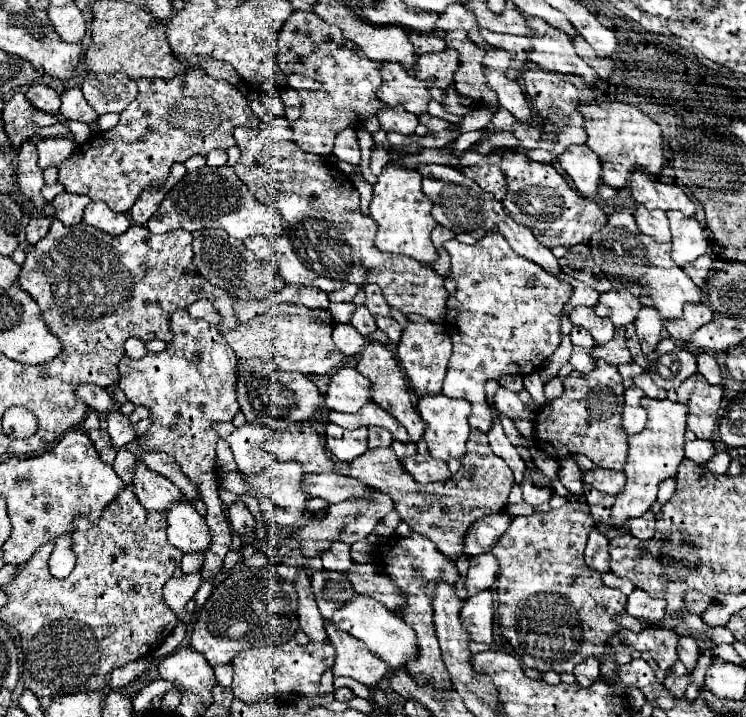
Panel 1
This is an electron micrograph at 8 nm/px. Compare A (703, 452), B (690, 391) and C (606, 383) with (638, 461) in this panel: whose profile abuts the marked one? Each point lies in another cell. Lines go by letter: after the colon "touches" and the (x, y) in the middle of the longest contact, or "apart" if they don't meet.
A: touches (683, 449)
B: touches (686, 412)
C: touches (627, 452)

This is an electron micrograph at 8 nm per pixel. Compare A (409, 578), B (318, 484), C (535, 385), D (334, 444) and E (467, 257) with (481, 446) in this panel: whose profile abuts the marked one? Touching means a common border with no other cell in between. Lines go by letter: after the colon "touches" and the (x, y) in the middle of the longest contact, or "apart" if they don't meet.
A: touches (434, 544)
B: touches (359, 481)
C: apart
D: touches (359, 455)
E: touches (478, 430)

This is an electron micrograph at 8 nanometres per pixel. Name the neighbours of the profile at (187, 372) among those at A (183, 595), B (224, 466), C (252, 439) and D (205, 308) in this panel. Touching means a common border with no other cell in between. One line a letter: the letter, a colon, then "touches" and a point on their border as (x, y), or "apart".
A: touches (197, 585)
B: touches (215, 457)
C: touches (214, 428)
D: touches (197, 317)

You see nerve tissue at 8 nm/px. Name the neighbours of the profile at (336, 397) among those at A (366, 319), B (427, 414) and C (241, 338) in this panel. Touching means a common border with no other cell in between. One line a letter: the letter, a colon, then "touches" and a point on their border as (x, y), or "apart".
A: apart
B: apart
C: touches (338, 369)

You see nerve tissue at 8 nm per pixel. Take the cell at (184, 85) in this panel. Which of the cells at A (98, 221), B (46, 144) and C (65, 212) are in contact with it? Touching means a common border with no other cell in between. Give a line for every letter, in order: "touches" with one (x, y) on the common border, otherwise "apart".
A: touches (109, 207)
B: touches (67, 157)
C: touches (79, 194)

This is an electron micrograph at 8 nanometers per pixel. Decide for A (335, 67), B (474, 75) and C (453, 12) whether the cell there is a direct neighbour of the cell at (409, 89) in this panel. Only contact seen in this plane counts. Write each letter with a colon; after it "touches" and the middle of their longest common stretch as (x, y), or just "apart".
A: touches (379, 85)
B: apart
C: apart

